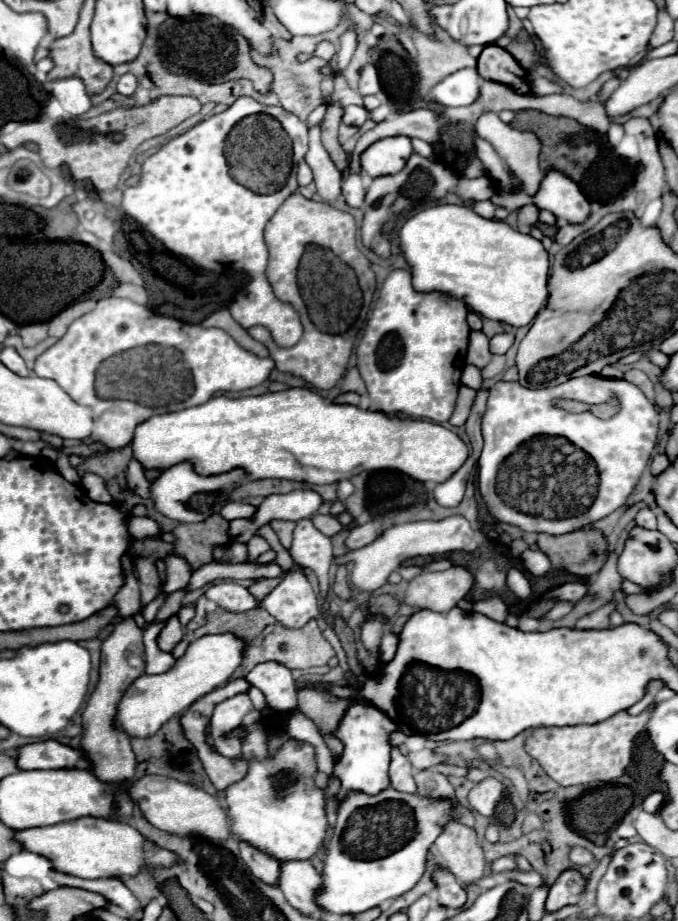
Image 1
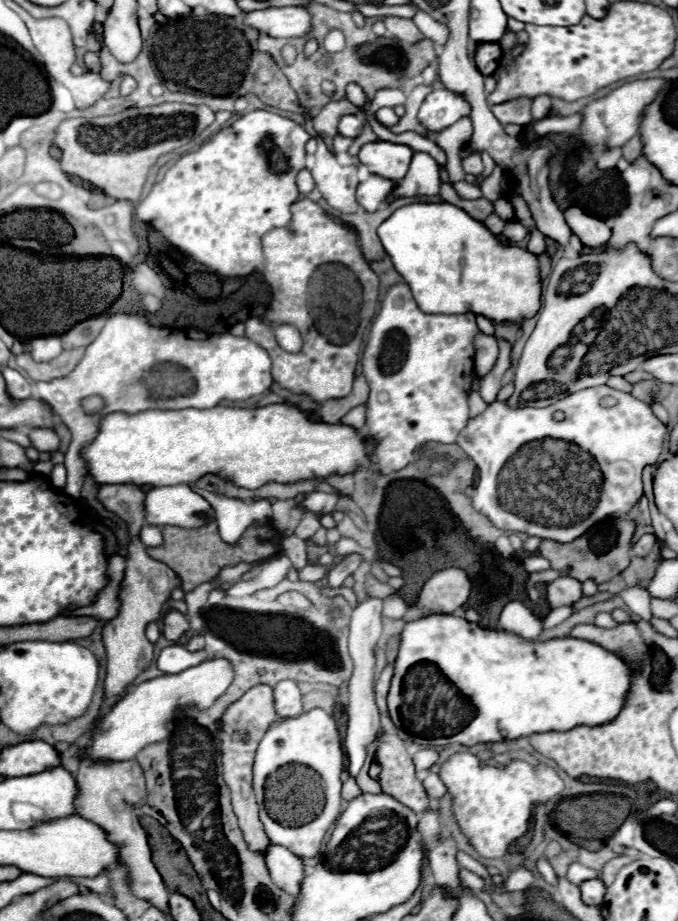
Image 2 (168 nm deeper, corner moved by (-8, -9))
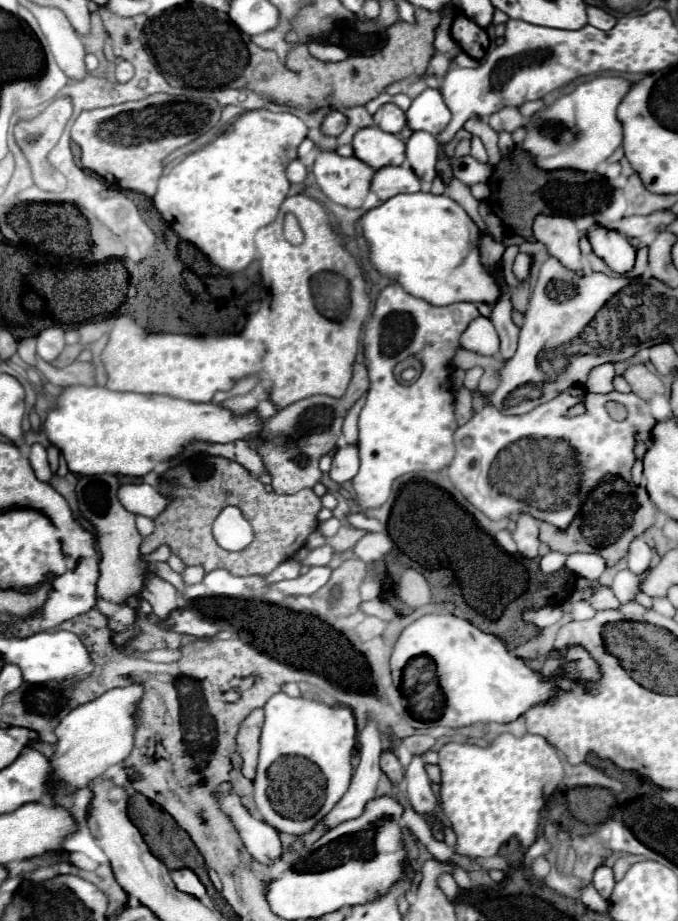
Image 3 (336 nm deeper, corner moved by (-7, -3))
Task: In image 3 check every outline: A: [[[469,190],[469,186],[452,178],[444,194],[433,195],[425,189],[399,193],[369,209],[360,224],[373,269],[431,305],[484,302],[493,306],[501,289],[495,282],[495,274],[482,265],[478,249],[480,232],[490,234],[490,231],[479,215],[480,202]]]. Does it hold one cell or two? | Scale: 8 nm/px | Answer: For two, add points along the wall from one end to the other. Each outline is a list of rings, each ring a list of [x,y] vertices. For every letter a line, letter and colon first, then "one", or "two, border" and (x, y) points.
A: two, border (444, 194), (454, 200), (464, 210), (480, 231)

